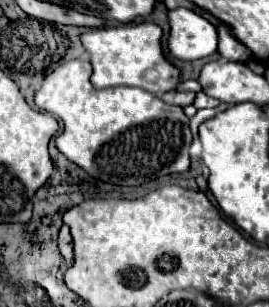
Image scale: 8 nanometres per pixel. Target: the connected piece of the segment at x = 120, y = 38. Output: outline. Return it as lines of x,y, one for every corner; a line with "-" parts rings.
138,23
138,25
122,25
122,27
96,27
88,29
80,35
80,41
84,49
90,55
92,63
92,77
90,83
96,89
114,87
114,85
128,85
128,87
140,87
154,95
162,95
166,91
176,89
180,71
166,61
162,55
160,45
162,29
156,23

